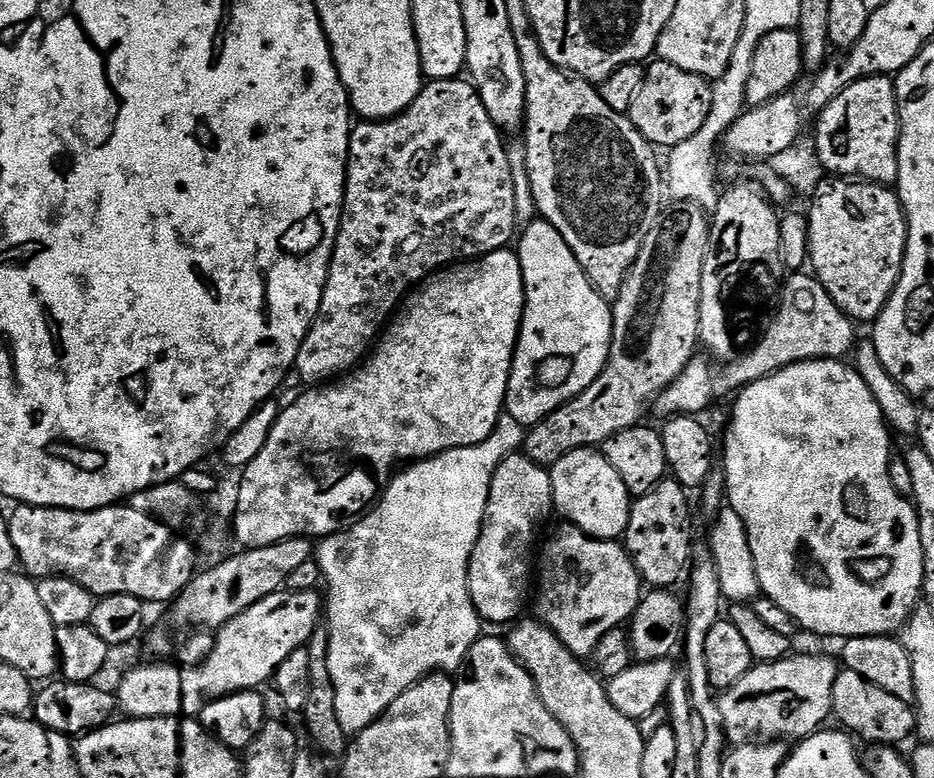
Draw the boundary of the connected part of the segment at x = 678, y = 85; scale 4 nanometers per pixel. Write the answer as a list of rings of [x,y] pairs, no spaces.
[[[656,58],[647,65],[642,86],[638,94],[634,94],[634,102],[630,102],[626,115],[649,144],[660,150],[670,150],[678,146],[678,142],[686,142],[686,138],[694,138],[694,134],[702,130],[706,114],[710,114],[711,101],[712,86],[704,77]]]

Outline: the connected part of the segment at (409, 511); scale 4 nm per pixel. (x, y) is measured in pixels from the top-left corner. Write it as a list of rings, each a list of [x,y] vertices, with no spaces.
[[[504,414],[501,415],[495,430],[490,434],[490,438],[486,438],[486,442],[469,448],[452,448],[448,452],[429,456],[427,460],[409,463],[407,467],[400,470],[405,470],[405,472],[397,471],[389,479],[382,495],[377,499],[371,511],[359,517],[351,526],[345,527],[343,532],[324,536],[315,545],[314,559],[320,567],[321,577],[326,581],[326,588],[328,584],[328,596],[326,592],[328,665],[330,666],[330,678],[334,678],[334,706],[338,710],[338,722],[342,722],[344,732],[355,734],[369,728],[392,705],[394,698],[398,698],[398,694],[402,694],[407,688],[417,684],[423,676],[429,676],[432,672],[455,673],[465,663],[468,651],[474,646],[474,642],[480,639],[482,621],[476,612],[474,602],[470,598],[468,567],[470,566],[470,558],[474,554],[474,546],[480,540],[480,531],[484,525],[490,482],[504,459],[523,449],[525,435],[525,425],[519,424],[512,416]]]

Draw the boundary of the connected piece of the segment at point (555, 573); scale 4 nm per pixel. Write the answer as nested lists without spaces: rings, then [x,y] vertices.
[[[579,530],[567,531],[558,533],[545,546],[540,560],[538,556],[538,583],[534,588],[537,612],[535,615],[540,623],[546,625],[574,655],[588,658],[598,646],[602,634],[627,625],[631,621],[636,607],[640,604],[642,581],[640,572],[634,566],[632,556],[623,543],[615,540],[596,540]]]

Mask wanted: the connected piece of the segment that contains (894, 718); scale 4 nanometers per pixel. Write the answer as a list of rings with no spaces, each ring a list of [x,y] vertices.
[[[840,670],[834,682],[832,711],[835,719],[840,719],[841,729],[847,730],[853,737],[861,736],[868,740],[864,742],[869,745],[900,746],[908,735],[916,732],[916,714],[909,701],[874,686],[874,682],[866,682],[862,674],[847,670]]]

